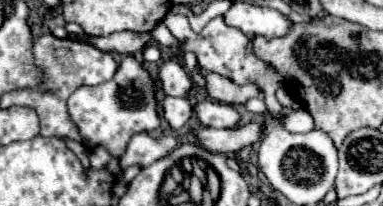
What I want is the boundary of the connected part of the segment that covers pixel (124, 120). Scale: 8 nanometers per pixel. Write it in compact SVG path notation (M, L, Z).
M126 57L120 63L112 81L96 87L76 89L68 99L68 113L78 125L82 137L86 139L86 145L104 145L114 157L120 157L126 151L132 135L142 131L154 131L160 127L154 99L154 83L134 57Z

